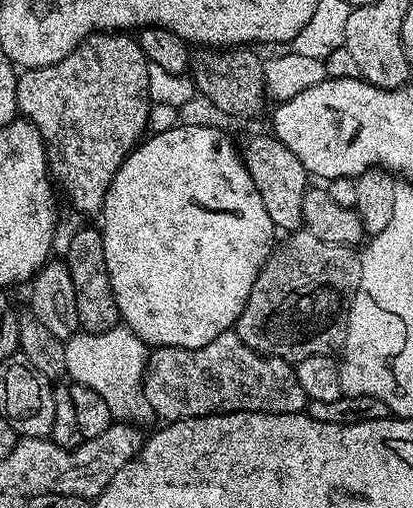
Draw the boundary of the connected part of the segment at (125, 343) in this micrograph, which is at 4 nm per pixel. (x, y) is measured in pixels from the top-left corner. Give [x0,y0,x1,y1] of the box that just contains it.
[65,325,153,425]

